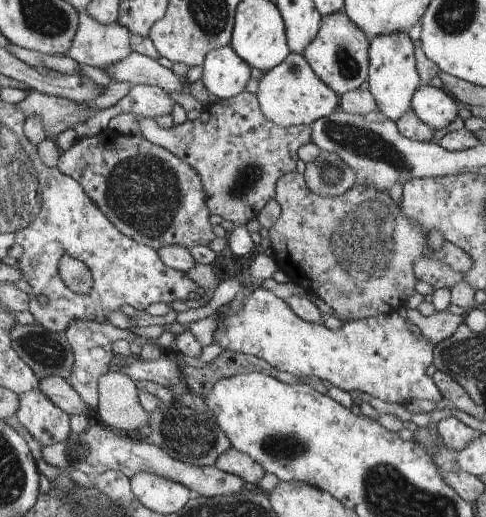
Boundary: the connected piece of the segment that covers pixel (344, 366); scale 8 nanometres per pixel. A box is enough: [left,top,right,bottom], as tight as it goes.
[214,287,442,405]

